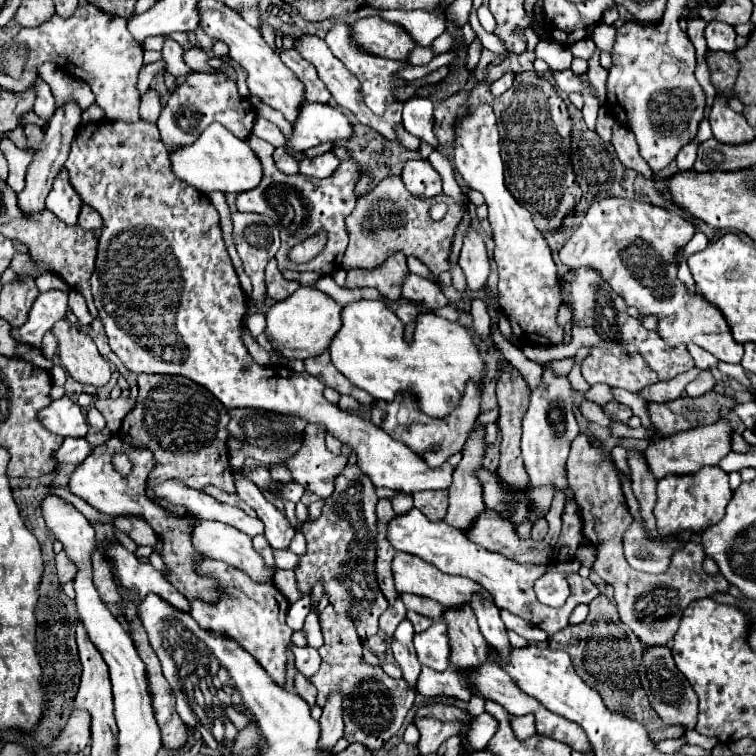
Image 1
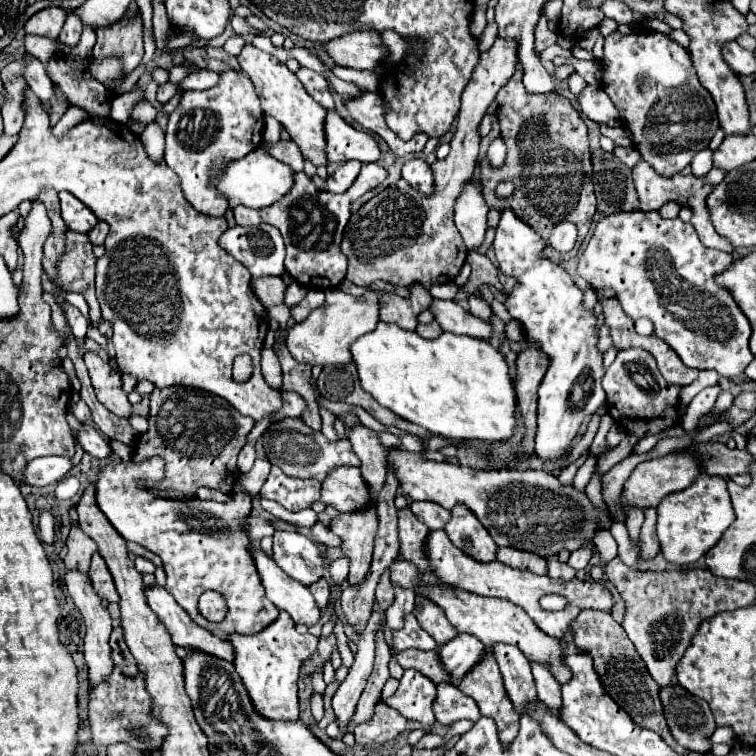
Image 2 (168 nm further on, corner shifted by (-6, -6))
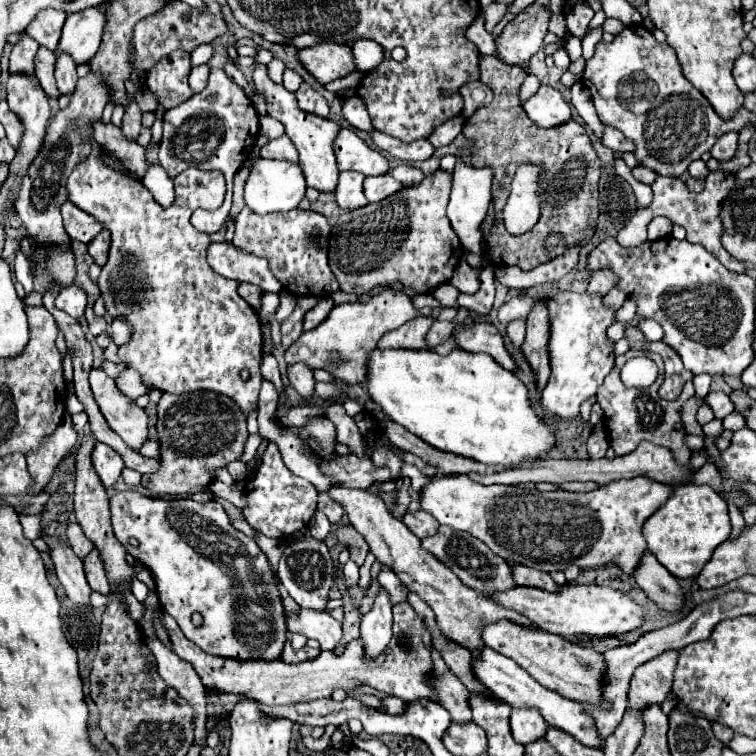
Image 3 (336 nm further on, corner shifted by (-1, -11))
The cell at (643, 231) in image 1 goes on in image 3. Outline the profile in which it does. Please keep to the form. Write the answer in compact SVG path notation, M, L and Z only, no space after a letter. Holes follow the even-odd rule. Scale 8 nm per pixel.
M665 236L665 238L659 238L659 240L645 240L643 244L639 244L639 246L635 246L635 248L623 248L615 238L605 238L605 240L601 240L599 246L595 246L595 248L589 252L585 272L587 272L589 276L593 276L595 272L599 272L599 270L603 270L603 268L611 270L611 272L617 276L617 286L615 286L615 288L623 290L623 292L627 294L627 298L637 304L637 314L639 314L639 316L651 318L651 320L655 320L655 322L661 324L661 328L663 328L663 332L665 332L665 334L663 334L663 342L669 344L669 346L681 356L683 366L685 366L687 370L691 370L693 374L741 376L743 370L755 360L753 348L751 348L751 344L753 344L753 330L755 330L755 324L753 324L753 312L755 312L755 304L753 304L755 280L753 280L751 276L747 276L747 274L737 274L737 272L727 270L727 268L725 268L721 262L717 262L717 258L715 258L713 254L709 254L701 244L691 244L691 242L687 242L687 240L677 240L677 238L673 238L673 236Z

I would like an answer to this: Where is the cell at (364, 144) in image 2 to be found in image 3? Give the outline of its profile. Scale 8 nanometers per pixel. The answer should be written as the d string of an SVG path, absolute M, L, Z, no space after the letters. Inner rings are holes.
M349 128L339 130L333 148L335 148L339 170L355 170L365 176L379 176L389 170L387 158L381 152L369 148L363 142L363 138L359 138Z

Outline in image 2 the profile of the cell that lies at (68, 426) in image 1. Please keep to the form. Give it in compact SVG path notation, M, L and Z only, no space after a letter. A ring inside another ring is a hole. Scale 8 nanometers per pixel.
M82 425L82 429L78 431L78 441L80 441L82 449L96 459L108 459L114 451L110 441L106 441L106 437L102 433L88 425Z

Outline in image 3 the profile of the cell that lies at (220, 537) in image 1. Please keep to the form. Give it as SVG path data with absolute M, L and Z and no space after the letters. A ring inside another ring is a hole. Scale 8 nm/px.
M301 608L299 612L287 612L285 622L289 632L319 640L321 650L333 650L341 640L341 622L333 620L329 612Z

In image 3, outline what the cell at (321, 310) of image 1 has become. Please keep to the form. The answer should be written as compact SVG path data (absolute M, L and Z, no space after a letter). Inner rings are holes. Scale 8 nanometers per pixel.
M393 290L373 296L367 304L353 302L353 304L337 304L337 306L333 306L331 298L321 298L317 302L317 306L311 308L305 314L303 328L309 330L309 332L303 332L299 336L299 340L293 342L287 348L285 360L287 360L289 366L297 364L301 360L311 370L323 368L329 374L333 374L335 378L349 380L349 384L359 384L359 382L365 380L365 352L373 350L377 346L377 342L379 342L379 338L383 336L385 330L399 328L401 324L405 324L413 316L421 316L421 314L429 316L431 310L413 308L413 304L411 304L411 300L409 300L409 296L405 292L393 292Z

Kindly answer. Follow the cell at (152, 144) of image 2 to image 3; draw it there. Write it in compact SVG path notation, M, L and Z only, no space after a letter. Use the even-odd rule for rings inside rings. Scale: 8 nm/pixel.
M149 162L147 172L143 176L143 184L149 188L149 192L153 192L153 198L157 198L161 206L173 202L173 180L167 176L161 164Z

